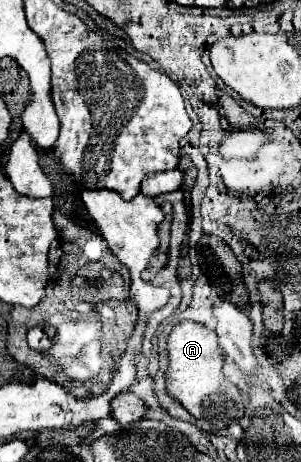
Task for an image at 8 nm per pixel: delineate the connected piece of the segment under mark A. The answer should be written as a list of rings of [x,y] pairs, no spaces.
[[[183,320],[169,334],[169,370],[167,370],[167,390],[173,394],[195,418],[203,418],[213,424],[215,430],[227,428],[243,418],[245,398],[241,390],[225,378],[221,372],[223,354],[215,330],[207,326]]]

